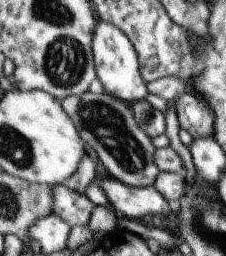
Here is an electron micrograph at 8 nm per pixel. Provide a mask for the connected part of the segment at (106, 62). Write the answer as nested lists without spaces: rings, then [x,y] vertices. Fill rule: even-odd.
[[[99,20],[93,26],[90,48],[96,78],[101,83],[103,91],[128,105],[144,99],[148,91],[138,70],[136,51],[127,36],[118,27]]]

